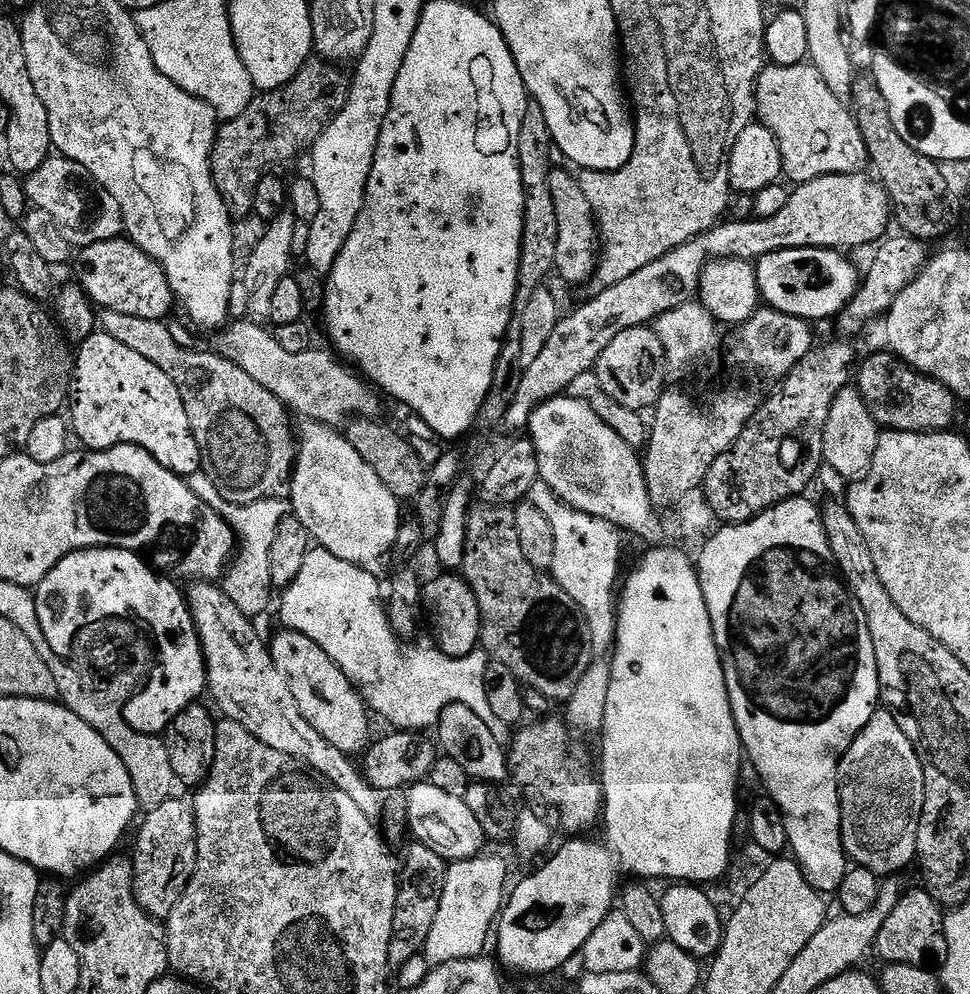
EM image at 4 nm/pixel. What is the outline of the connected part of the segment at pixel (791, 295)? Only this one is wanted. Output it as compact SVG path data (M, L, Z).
M791 248L766 254L755 261L756 277L763 303L769 308L776 308L787 316L797 316L809 322L828 320L839 317L845 306L852 301L858 287L858 272L847 260L843 251L834 248Z

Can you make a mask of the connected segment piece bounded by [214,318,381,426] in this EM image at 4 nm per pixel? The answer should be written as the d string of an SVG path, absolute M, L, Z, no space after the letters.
M247 318L229 323L219 333L218 336L221 336L214 344L215 351L242 366L254 382L266 386L266 390L278 397L285 408L295 415L297 412L304 420L340 426L349 418L376 418L381 415L381 397L374 391L373 385L357 375L347 363L341 362L331 351L286 354L285 348L278 346L275 335L268 330L265 325L253 324Z

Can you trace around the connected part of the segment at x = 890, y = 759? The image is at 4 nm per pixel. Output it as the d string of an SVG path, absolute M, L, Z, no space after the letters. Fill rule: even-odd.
M878 710L870 718L870 722L866 722L866 726L858 734L858 738L854 738L854 742L850 746L850 750L846 750L846 754L840 760L840 833L842 834L842 842L844 843L844 851L853 865L865 868L873 872L878 878L888 878L893 874L900 874L908 863L917 859L916 843L918 842L918 826L920 819L924 813L924 771L922 770L922 762L918 758L918 754L914 750L914 746L910 742L910 738L906 738L906 734L902 734L902 726L898 726L898 722L893 718L891 712L887 710Z

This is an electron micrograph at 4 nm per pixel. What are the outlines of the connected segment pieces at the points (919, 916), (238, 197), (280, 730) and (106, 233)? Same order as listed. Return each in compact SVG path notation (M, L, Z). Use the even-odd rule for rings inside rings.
M905 891L901 895L898 906L890 910L890 918L882 922L882 930L878 930L874 952L884 959L885 965L905 964L931 969L933 966L942 966L946 962L948 943L944 933L945 909L928 891L919 891Z
M309 58L302 66L300 73L286 86L282 86L273 92L261 92L252 97L250 106L238 114L238 118L223 121L217 127L216 141L212 147L212 177L216 183L218 194L226 206L228 215L233 218L253 215L252 203L254 202L254 190L263 176L275 166L292 160L300 151L311 149L326 126L342 110L342 106L348 100L350 87L349 77L344 77L339 67L329 64L327 60Z
M199 583L186 588L186 599L208 667L207 691L210 696L212 692L217 706L224 711L223 715L246 726L246 730L250 730L254 738L266 742L266 746L282 750L282 754L290 754L290 758L299 760L304 767L319 772L338 786L342 794L350 794L350 799L362 814L366 814L366 818L379 821L384 815L385 797L367 781L356 764L348 761L351 760L349 753L338 750L338 746L330 746L330 742L326 742L326 738L322 738L322 734L302 718L286 678L282 678L278 666L274 666L272 650L265 637L256 633L252 620L230 602L219 583Z
M59 154L49 155L38 170L27 173L23 181L24 192L28 195L29 205L46 210L54 222L58 222L58 230L77 249L90 246L94 242L106 242L117 239L124 232L122 210L118 210L118 202L114 202L114 194L110 194L78 162L67 160Z

